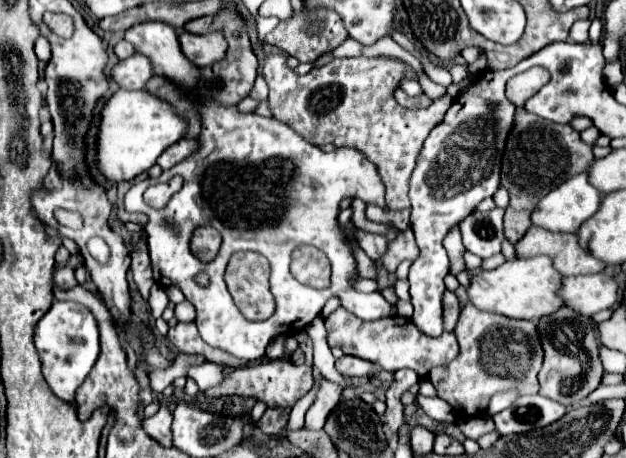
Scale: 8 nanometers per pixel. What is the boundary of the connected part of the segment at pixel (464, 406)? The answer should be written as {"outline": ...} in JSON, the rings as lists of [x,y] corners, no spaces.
{"outline":[[[468,303],[460,313],[454,333],[460,343],[458,357],[444,367],[434,367],[428,373],[438,397],[452,405],[454,411],[468,417],[478,415],[486,411],[488,401],[496,391],[516,389],[520,395],[538,393],[540,387],[536,375],[542,367],[544,351],[538,325],[534,321],[514,321],[502,315],[490,315]]]}

